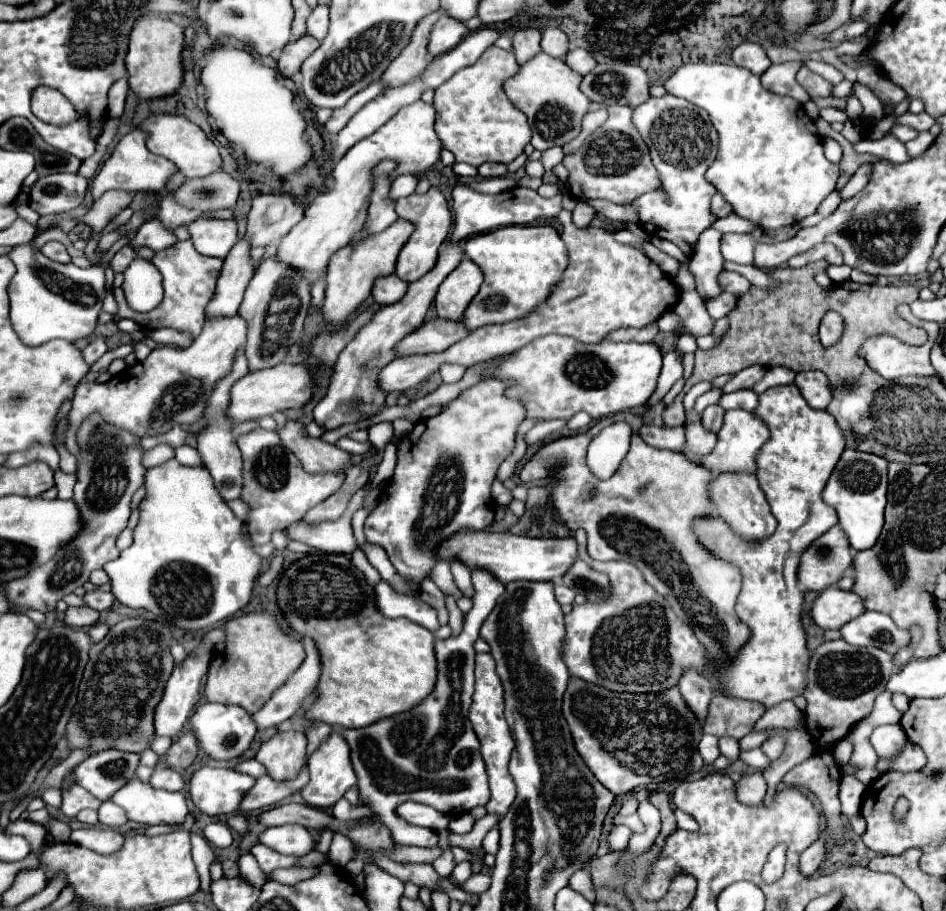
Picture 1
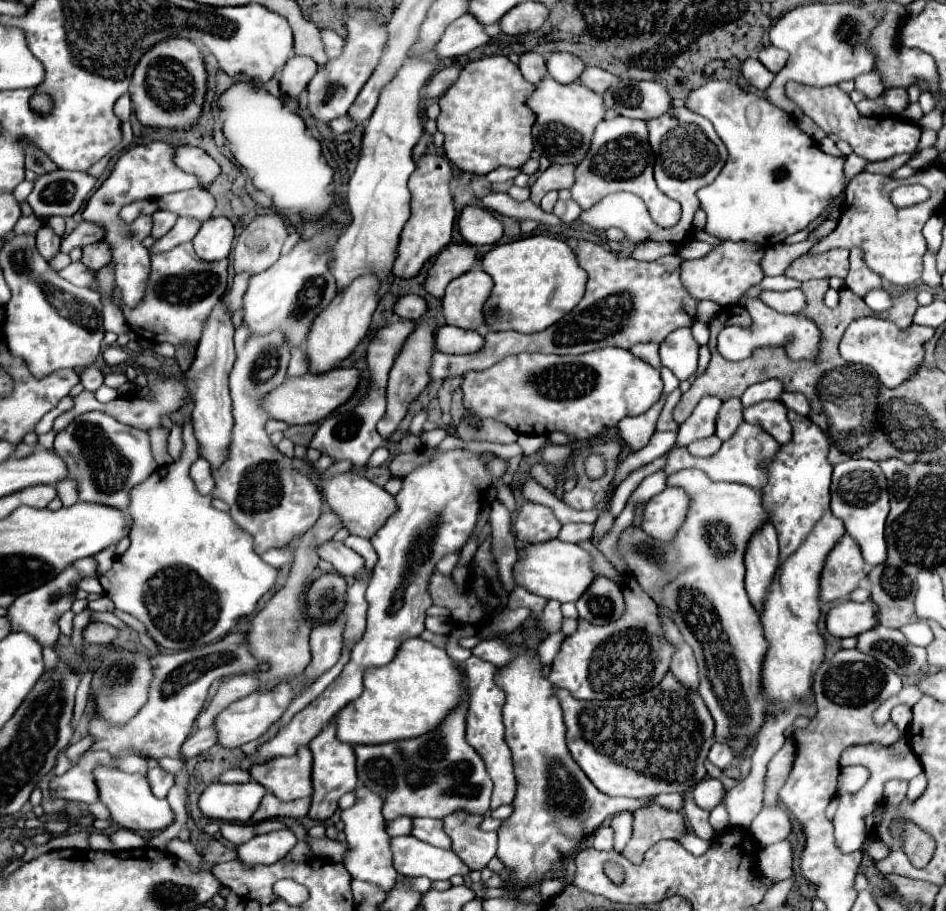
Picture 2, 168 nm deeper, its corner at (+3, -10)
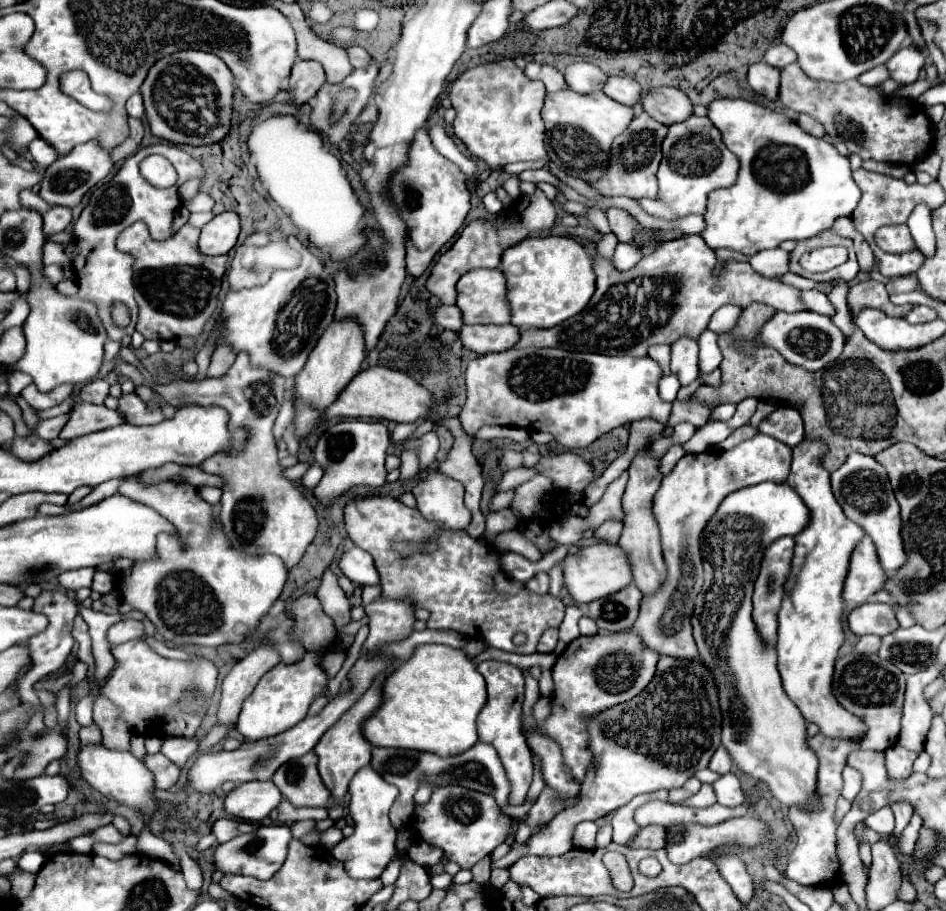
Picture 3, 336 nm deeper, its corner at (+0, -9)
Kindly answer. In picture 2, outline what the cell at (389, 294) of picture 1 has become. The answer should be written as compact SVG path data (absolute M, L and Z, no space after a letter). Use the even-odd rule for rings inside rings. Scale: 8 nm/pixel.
M407 294L407 296L399 298L397 304L395 304L395 314L405 318L405 320L415 320L417 322L425 312L427 312L425 298L415 296L415 294Z

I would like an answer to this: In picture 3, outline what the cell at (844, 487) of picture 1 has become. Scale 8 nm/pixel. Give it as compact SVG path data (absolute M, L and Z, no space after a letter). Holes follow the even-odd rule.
M852 453L846 463L832 475L832 491L840 503L844 515L858 523L866 535L872 537L876 553L884 571L894 573L904 563L904 547L900 541L900 507L894 503L894 491L886 477L886 469L878 465L874 457Z

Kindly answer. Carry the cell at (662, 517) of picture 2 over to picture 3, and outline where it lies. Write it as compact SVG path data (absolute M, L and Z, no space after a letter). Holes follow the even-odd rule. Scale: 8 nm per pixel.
M758 431L754 437L738 443L728 451L716 449L696 455L686 453L676 463L674 471L662 479L662 485L654 495L654 515L660 525L662 555L668 575L656 593L646 595L640 601L640 615L634 623L634 631L642 637L644 645L656 649L660 655L674 659L698 659L690 615L694 597L702 585L702 559L698 547L700 533L708 517L716 513L716 505L720 505L720 501L732 493L732 489L742 489L764 481L784 483L790 473L790 461L792 449L788 445Z

